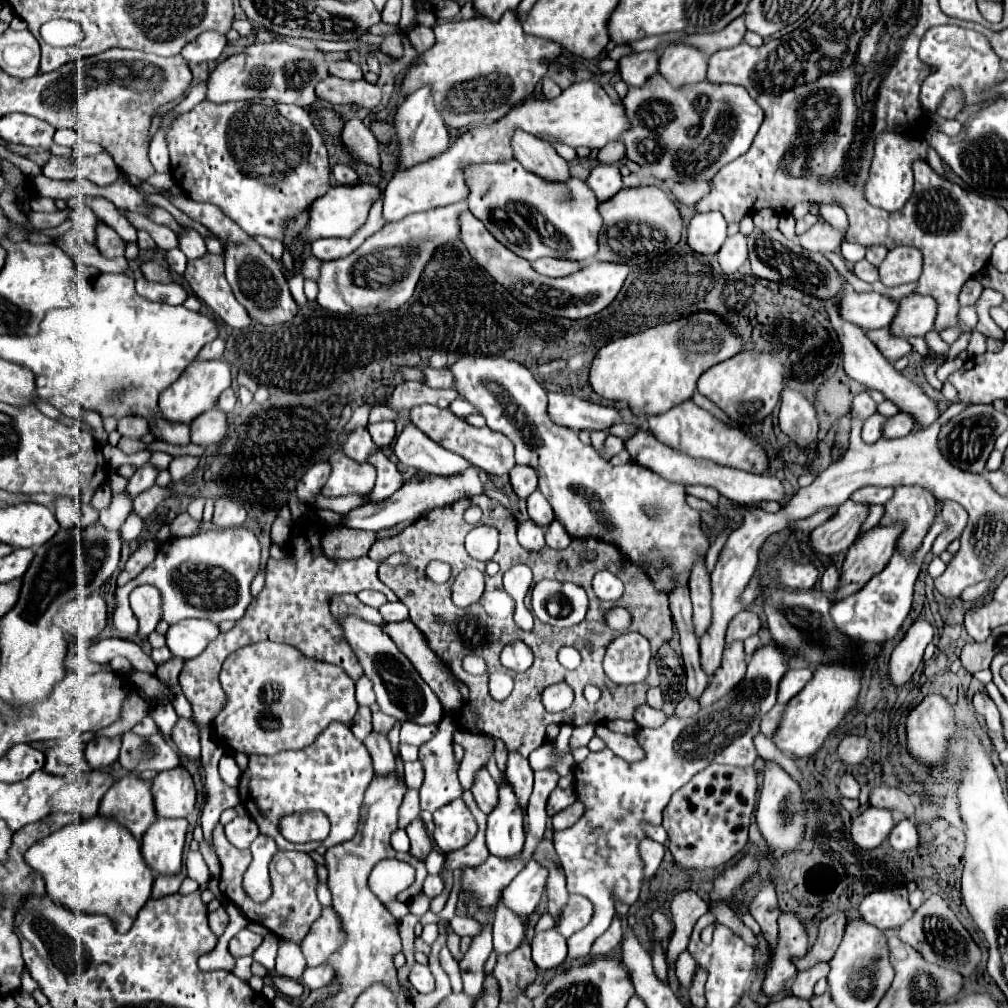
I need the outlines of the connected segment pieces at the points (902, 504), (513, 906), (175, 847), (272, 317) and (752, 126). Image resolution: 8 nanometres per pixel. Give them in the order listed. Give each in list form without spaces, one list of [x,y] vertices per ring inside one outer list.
[[[895,487],[895,495],[885,505],[881,523],[893,523],[893,519],[901,519],[905,523],[905,535],[901,535],[897,549],[909,557],[921,545],[921,539],[925,537],[929,523],[933,523],[935,513],[935,497],[921,491],[921,487]]]
[[[529,863],[503,891],[503,903],[517,917],[529,917],[545,891],[545,869]]]
[[[157,819],[141,839],[141,853],[157,873],[177,873],[183,861],[187,819]]]
[[[185,195],[169,197],[169,201],[175,207],[179,207],[183,213],[187,213],[191,219],[203,223],[221,241],[225,241],[225,277],[227,277],[227,281],[229,281],[229,285],[233,289],[235,299],[247,309],[249,317],[255,323],[281,325],[281,323],[289,323],[297,315],[299,307],[297,307],[295,299],[291,297],[287,279],[279,271],[275,259],[271,255],[267,255],[249,235],[245,235],[245,231],[241,231],[241,227],[237,227],[237,223],[233,223],[227,215],[223,215],[221,209],[217,209],[217,207],[213,207],[209,203],[191,201]]]
[[[657,73],[649,77],[643,87],[629,87],[623,103],[629,121],[633,123],[633,131],[625,133],[627,159],[649,169],[651,175],[661,181],[673,179],[683,183],[687,181],[687,177],[713,179],[713,175],[723,165],[735,161],[751,147],[753,137],[763,123],[763,111],[757,105],[757,101],[747,93],[745,87],[729,85],[729,83],[711,83],[707,79],[693,85],[671,87],[669,81],[661,73]]]

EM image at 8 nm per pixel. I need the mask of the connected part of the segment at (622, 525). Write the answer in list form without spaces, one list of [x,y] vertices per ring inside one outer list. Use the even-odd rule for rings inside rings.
[[[469,357],[457,361],[451,367],[451,373],[455,375],[455,391],[463,399],[467,399],[479,415],[487,419],[489,429],[499,431],[513,441],[517,463],[531,465],[537,471],[541,493],[551,503],[555,517],[563,523],[571,537],[593,535],[603,541],[615,543],[623,551],[623,555],[627,555],[627,559],[635,565],[643,567],[663,591],[669,591],[677,583],[689,581],[689,567],[693,567],[693,559],[697,559],[697,555],[703,555],[709,549],[709,539],[701,529],[699,513],[687,505],[685,487],[681,483],[673,483],[639,463],[615,467],[603,461],[603,457],[599,457],[599,453],[591,445],[583,445],[575,431],[557,427],[547,415],[545,389],[535,381],[531,371],[517,361],[503,357]],[[649,503],[661,507],[661,515],[657,519],[643,515],[643,507]]]

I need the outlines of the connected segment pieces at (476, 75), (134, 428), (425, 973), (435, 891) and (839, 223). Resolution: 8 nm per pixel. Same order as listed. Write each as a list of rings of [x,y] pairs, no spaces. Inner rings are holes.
[[[515,11],[503,13],[499,21],[491,21],[485,15],[469,21],[441,21],[435,25],[435,39],[435,45],[421,55],[421,63],[405,75],[401,95],[405,97],[417,87],[431,85],[437,109],[449,127],[499,121],[533,93],[549,63],[563,51],[563,45],[555,41],[525,33]]]
[[[129,417],[129,419],[121,419],[117,425],[117,431],[121,437],[131,437],[131,439],[143,439],[145,435],[149,435],[149,423],[145,419],[137,419],[137,417]]]
[[[413,963],[411,971],[409,971],[409,983],[419,993],[431,993],[435,989],[435,979],[433,979],[429,967],[427,965],[421,965],[421,963]]]
[[[427,875],[425,885],[423,885],[423,891],[431,899],[437,897],[437,895],[441,895],[441,877],[439,875]]]
[[[819,203],[819,213],[821,213],[821,217],[823,217],[827,223],[835,225],[837,229],[843,229],[843,231],[847,229],[847,215],[845,215],[845,211],[843,211],[841,207]]]

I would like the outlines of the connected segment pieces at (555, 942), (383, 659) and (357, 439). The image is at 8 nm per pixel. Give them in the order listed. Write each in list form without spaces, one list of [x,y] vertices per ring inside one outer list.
[[[549,929],[533,937],[533,961],[539,969],[557,969],[567,957],[567,939]]]
[[[339,615],[337,623],[343,631],[345,641],[351,645],[353,653],[357,655],[365,675],[373,681],[373,689],[377,695],[377,703],[383,713],[399,719],[399,721],[415,721],[421,725],[439,723],[443,717],[443,707],[431,687],[417,675],[411,661],[399,651],[393,639],[383,631],[381,625],[367,623],[357,615]]]
[[[357,429],[349,435],[349,441],[345,445],[345,455],[357,463],[367,463],[369,455],[375,453],[379,447],[373,443],[371,435],[365,429]]]

